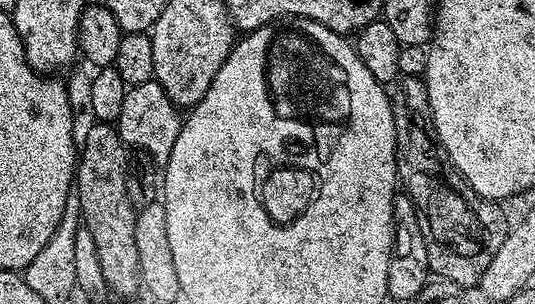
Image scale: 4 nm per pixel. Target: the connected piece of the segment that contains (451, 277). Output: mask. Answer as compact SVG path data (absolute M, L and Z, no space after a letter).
M402 76L401 93L393 93L393 118L400 134L397 143L397 177L400 188L413 200L417 222L427 243L429 268L442 282L458 287L480 286L483 271L495 259L495 251L503 247L501 222L506 210L498 202L478 195L459 175L459 171L437 142L431 128L431 114L424 76Z

